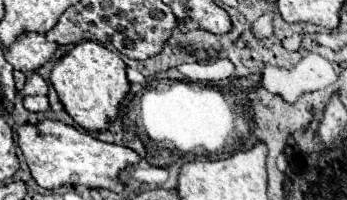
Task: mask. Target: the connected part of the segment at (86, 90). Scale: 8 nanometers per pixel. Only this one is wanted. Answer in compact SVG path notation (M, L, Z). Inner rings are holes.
M84 40L76 44L64 58L60 58L52 70L52 84L58 92L66 112L78 126L88 132L108 130L110 122L118 118L118 108L130 92L130 80L126 78L124 60L102 46L100 42Z

